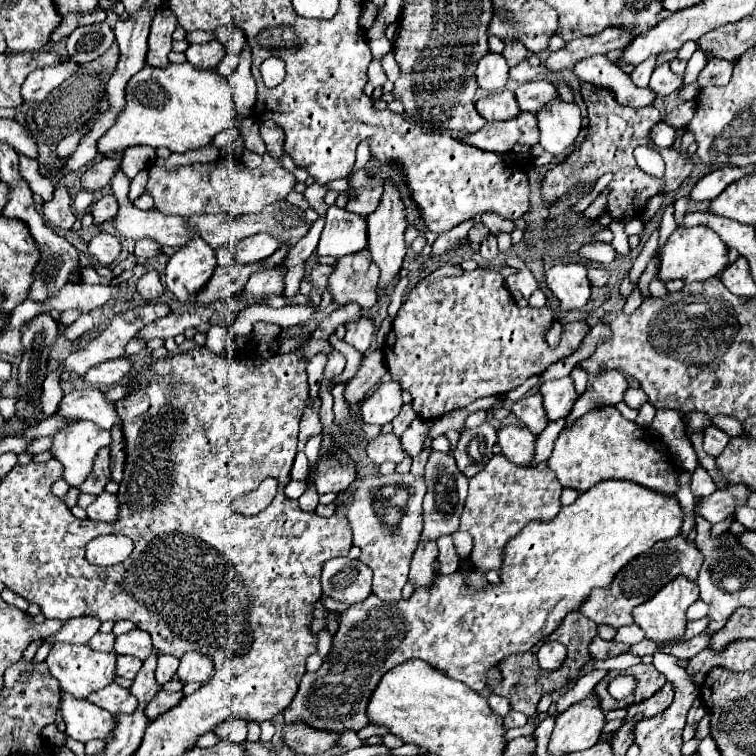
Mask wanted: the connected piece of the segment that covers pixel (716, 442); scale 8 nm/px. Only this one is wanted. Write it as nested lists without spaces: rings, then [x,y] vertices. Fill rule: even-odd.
[[[708,425],[704,429],[704,451],[708,455],[712,455],[712,457],[720,455],[724,451],[724,447],[728,445],[728,441],[730,441],[730,437],[722,429],[718,429],[714,425]]]

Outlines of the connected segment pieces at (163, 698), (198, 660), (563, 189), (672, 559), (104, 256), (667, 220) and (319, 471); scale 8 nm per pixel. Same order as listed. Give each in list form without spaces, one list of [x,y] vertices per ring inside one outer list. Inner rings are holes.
[[[160,689],[158,693],[156,693],[156,697],[148,703],[148,709],[146,709],[146,717],[152,721],[152,719],[156,719],[158,715],[162,715],[162,713],[166,713],[168,709],[172,709],[180,699],[184,697],[184,693],[180,691],[180,693],[168,693],[168,691],[164,691],[164,689]]]
[[[190,651],[186,653],[182,659],[180,659],[180,667],[178,667],[178,677],[184,681],[184,683],[190,683],[190,681],[196,681],[200,685],[208,683],[212,679],[212,673],[214,673],[214,665],[212,661],[202,655],[202,653],[196,653],[196,651]]]
[[[582,85],[582,97],[588,105],[588,135],[584,139],[584,143],[580,145],[578,151],[574,151],[564,163],[556,165],[554,169],[548,171],[544,183],[542,183],[542,199],[548,205],[554,205],[560,197],[568,195],[568,193],[584,193],[584,183],[588,181],[596,181],[600,175],[604,173],[614,173],[614,179],[610,183],[610,195],[608,195],[608,213],[612,217],[618,219],[626,219],[626,217],[640,217],[642,207],[646,203],[648,197],[656,195],[656,193],[666,193],[666,191],[674,191],[680,187],[680,183],[690,175],[692,171],[692,161],[688,159],[686,153],[682,153],[680,149],[658,149],[650,139],[650,127],[654,123],[660,121],[660,113],[654,105],[648,107],[640,107],[640,109],[632,109],[632,107],[622,107],[620,103],[614,101],[614,95],[608,89],[584,89]],[[638,145],[648,145],[652,149],[656,149],[664,163],[666,163],[666,171],[664,177],[658,179],[654,175],[644,173],[636,161],[634,161],[634,149]]]
[[[678,535],[668,541],[658,541],[648,553],[642,553],[640,557],[632,559],[620,573],[612,579],[612,585],[608,589],[592,589],[590,597],[580,605],[580,613],[584,613],[588,619],[596,623],[604,623],[612,629],[618,629],[622,625],[634,623],[632,619],[632,609],[656,593],[662,585],[666,585],[670,579],[684,575],[690,581],[696,581],[698,571],[704,563],[704,555],[700,553],[698,547],[690,545],[684,535]]]
[[[98,233],[88,243],[88,253],[96,261],[100,261],[102,265],[108,265],[108,263],[112,263],[118,257],[118,253],[120,253],[120,241],[118,241],[118,237],[114,237],[110,233]]]
[[[672,205],[664,209],[664,215],[662,215],[662,225],[660,225],[660,241],[658,245],[662,247],[666,243],[666,239],[670,237],[670,233],[676,229],[676,219],[674,219],[674,209]]]
[[[320,457],[316,469],[314,469],[314,483],[316,483],[316,489],[318,493],[340,493],[342,489],[346,489],[354,477],[356,477],[356,471],[354,471],[354,463],[350,465],[340,465],[328,457]]]

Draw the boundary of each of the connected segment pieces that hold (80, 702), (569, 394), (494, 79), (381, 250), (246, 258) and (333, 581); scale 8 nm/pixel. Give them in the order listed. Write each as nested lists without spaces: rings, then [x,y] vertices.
[[[60,693],[60,713],[66,723],[66,735],[76,741],[102,739],[106,741],[114,729],[114,717],[86,699],[76,699],[68,693]]]
[[[562,377],[562,379],[552,379],[546,381],[540,387],[540,393],[544,397],[544,407],[546,415],[550,421],[556,421],[560,417],[566,417],[572,411],[572,405],[578,399],[578,393],[574,389],[572,377]]]
[[[488,51],[488,53],[478,61],[476,79],[478,79],[478,87],[486,89],[488,93],[496,93],[496,91],[504,89],[504,85],[506,85],[506,81],[508,81],[506,57],[504,57],[502,53]]]
[[[386,179],[380,205],[378,205],[376,213],[372,213],[372,217],[368,217],[366,221],[368,221],[368,251],[372,253],[374,263],[380,267],[380,281],[378,281],[376,293],[384,295],[388,291],[388,287],[394,285],[394,281],[400,273],[400,267],[402,267],[402,259],[406,255],[406,245],[404,245],[406,205],[402,201],[398,185],[392,179]]]
[[[256,233],[236,243],[236,261],[242,265],[256,263],[270,257],[278,247],[280,247],[280,241],[276,241],[276,237],[268,233]]]
[[[338,557],[324,563],[322,589],[326,597],[354,605],[364,601],[372,593],[372,571],[350,557]]]

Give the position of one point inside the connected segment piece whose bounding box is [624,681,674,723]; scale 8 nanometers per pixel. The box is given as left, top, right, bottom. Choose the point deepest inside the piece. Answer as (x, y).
(660, 701)

